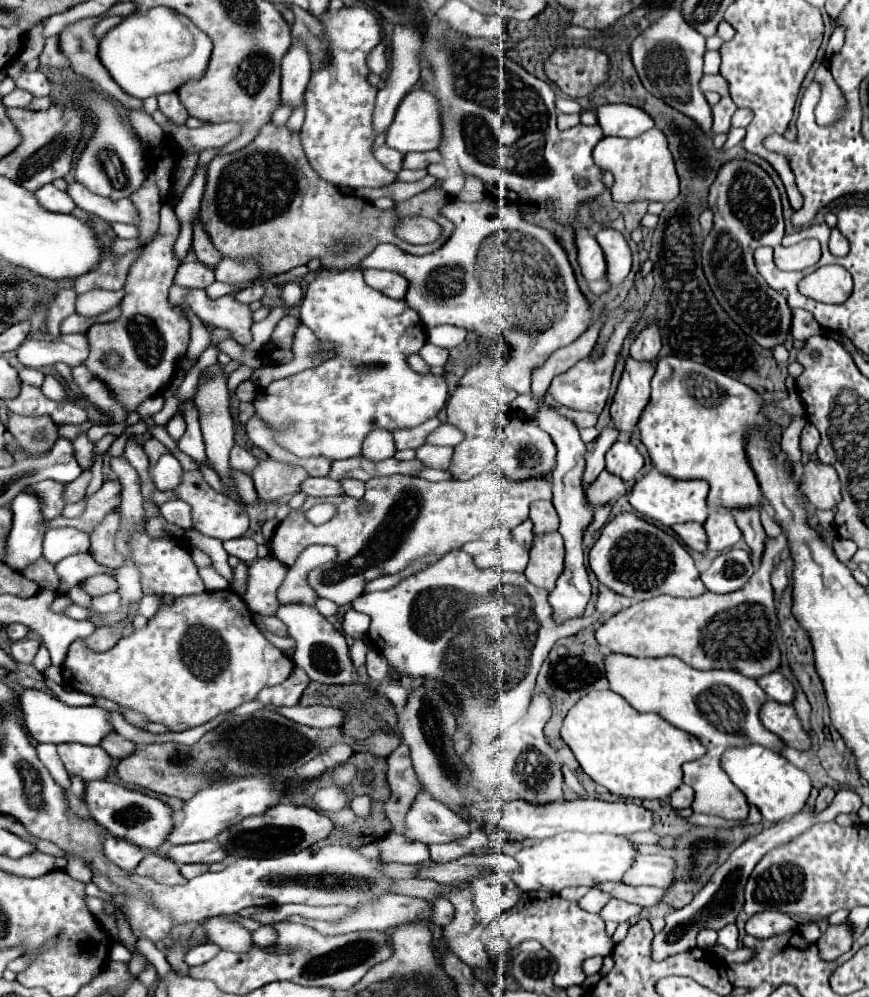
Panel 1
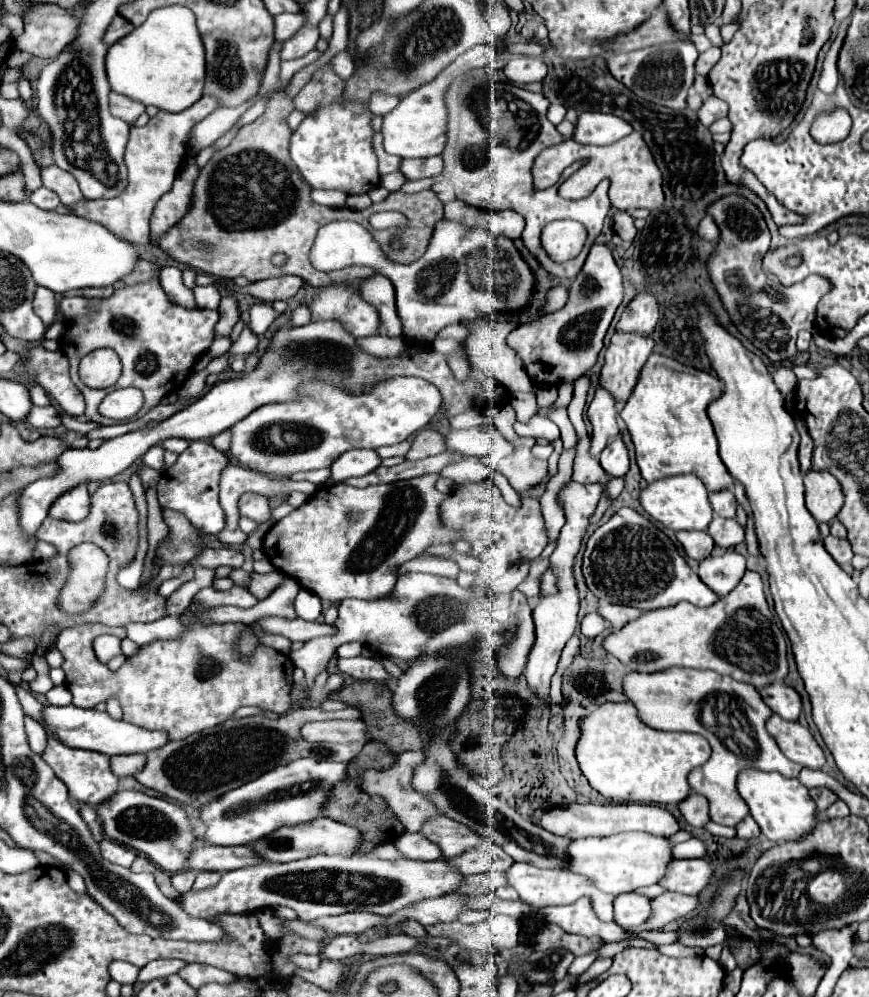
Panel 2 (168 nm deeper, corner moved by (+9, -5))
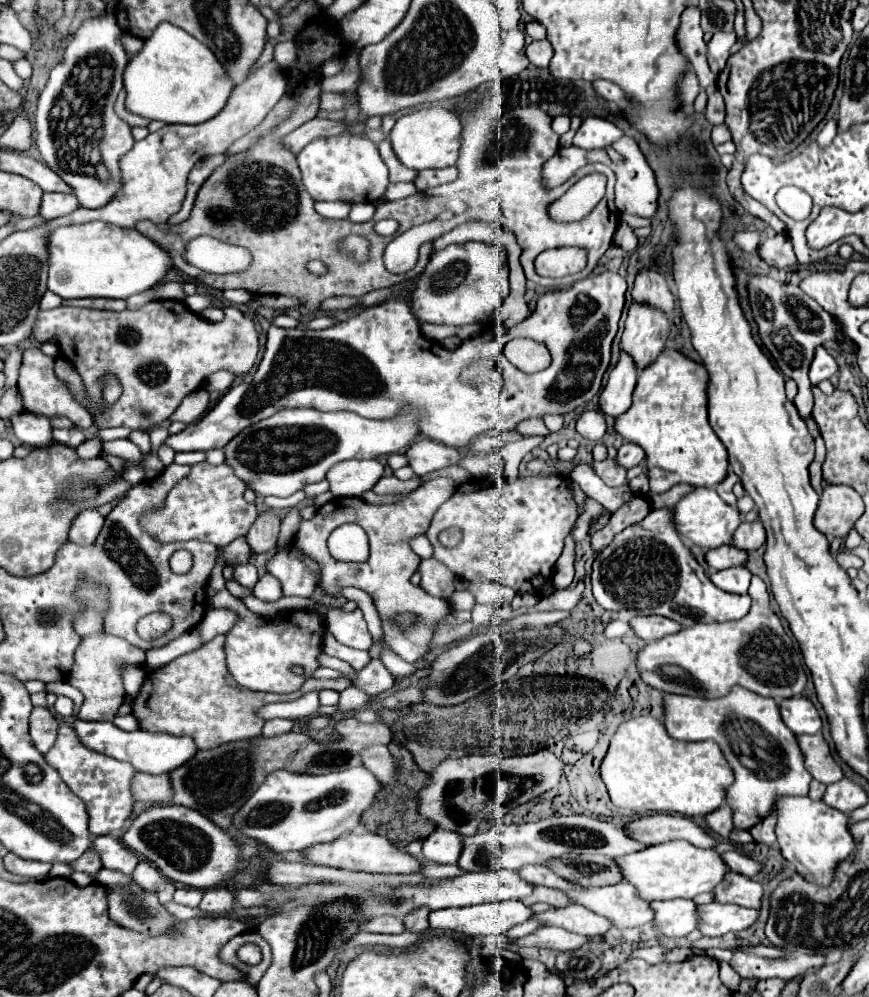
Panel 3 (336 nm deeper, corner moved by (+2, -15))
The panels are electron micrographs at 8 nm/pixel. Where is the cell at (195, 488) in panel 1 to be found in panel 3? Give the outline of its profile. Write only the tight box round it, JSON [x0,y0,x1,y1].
[140,464,258,546]

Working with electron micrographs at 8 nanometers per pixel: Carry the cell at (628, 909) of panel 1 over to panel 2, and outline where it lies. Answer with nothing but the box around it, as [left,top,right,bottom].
[615,894,651,926]

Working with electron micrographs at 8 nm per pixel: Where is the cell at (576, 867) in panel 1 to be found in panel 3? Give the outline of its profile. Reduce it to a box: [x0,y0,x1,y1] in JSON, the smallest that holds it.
[614,840,728,900]

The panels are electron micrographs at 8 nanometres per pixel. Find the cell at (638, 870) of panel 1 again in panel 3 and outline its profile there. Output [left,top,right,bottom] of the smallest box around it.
[714,872,762,908]

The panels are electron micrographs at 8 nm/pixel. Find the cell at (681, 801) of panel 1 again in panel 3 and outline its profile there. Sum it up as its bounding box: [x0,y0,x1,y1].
[704,804,734,838]

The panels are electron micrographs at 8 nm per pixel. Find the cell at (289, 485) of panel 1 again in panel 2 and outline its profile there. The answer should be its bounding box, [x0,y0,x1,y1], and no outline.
[239,494,271,524]

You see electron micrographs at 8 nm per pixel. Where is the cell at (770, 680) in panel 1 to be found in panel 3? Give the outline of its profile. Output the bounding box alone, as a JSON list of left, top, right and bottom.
[778,696,822,734]

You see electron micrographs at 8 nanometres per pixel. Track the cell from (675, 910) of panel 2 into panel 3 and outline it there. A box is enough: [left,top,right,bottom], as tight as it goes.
[696,902,758,936]

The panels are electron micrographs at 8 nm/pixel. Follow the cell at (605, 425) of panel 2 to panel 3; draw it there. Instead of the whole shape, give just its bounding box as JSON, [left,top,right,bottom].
[600,354,636,416]

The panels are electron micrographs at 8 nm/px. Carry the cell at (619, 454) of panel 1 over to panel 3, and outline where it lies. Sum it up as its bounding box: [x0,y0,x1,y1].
[616,442,644,470]

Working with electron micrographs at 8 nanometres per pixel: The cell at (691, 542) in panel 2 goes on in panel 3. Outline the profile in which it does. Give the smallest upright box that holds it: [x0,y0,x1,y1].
[706,546,746,570]

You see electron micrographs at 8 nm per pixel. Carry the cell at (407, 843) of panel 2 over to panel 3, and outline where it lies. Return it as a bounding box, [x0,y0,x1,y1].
[422,832,462,864]

